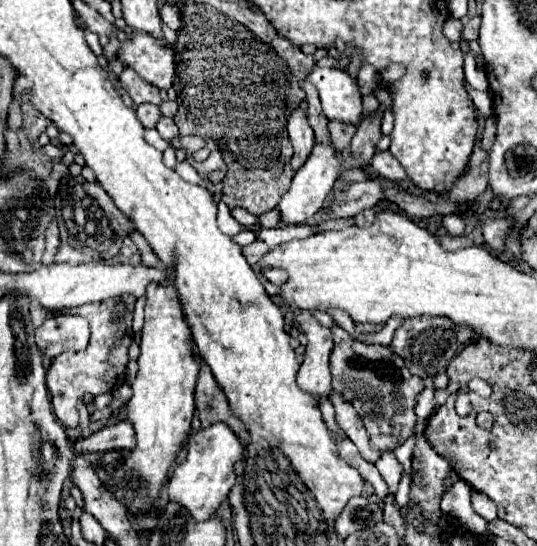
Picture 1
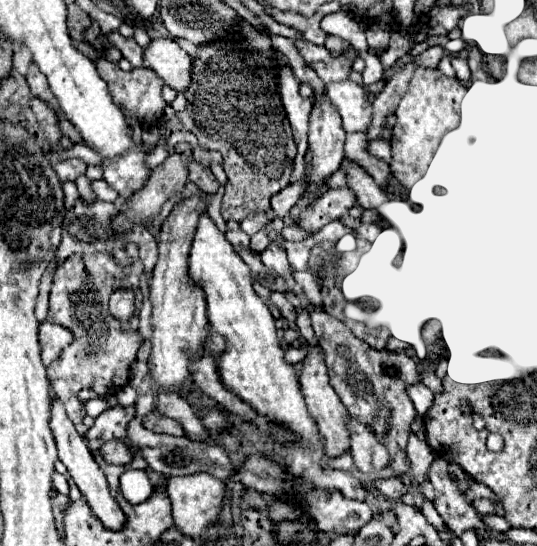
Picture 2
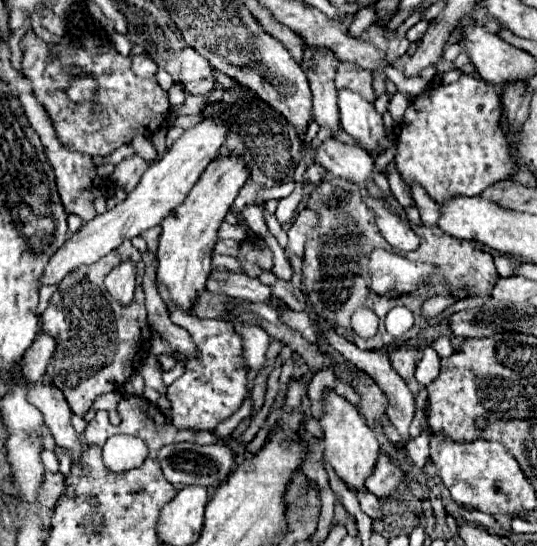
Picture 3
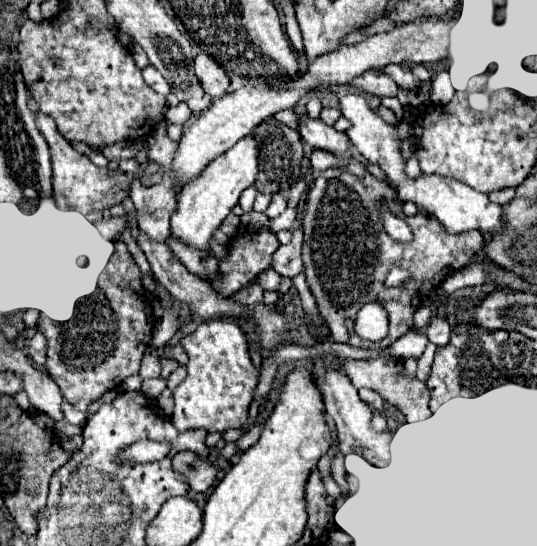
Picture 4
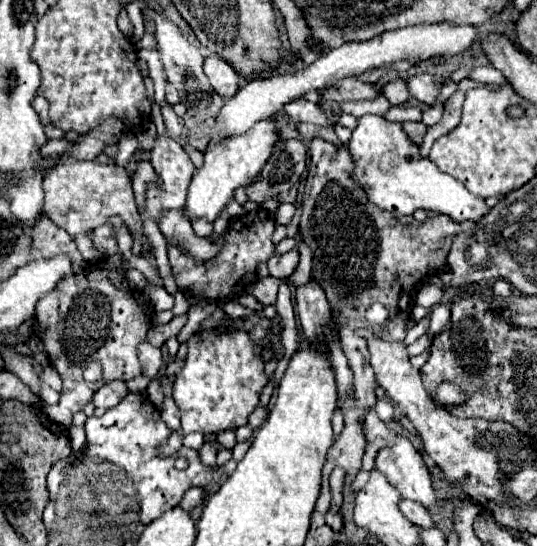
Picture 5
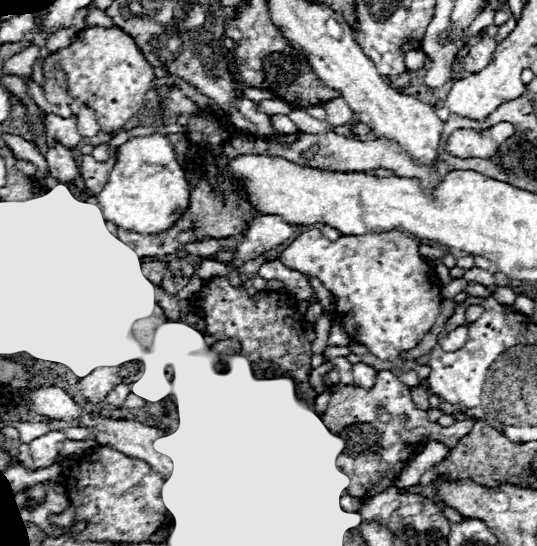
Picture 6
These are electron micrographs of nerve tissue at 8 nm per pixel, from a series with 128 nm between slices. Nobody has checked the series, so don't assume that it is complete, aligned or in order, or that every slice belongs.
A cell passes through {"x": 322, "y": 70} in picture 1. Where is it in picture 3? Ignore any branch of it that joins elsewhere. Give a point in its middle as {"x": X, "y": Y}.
{"x": 358, "y": 118}

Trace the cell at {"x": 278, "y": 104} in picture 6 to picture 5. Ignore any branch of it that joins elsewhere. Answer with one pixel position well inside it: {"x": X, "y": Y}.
{"x": 413, "y": 335}

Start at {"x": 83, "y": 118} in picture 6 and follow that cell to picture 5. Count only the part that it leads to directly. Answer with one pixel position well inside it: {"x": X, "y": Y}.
{"x": 452, "y": 114}

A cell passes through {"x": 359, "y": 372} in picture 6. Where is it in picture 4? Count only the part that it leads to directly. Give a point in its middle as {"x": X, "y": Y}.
{"x": 151, "y": 366}

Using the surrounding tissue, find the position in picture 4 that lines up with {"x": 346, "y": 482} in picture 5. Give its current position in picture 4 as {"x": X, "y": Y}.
{"x": 346, "y": 482}

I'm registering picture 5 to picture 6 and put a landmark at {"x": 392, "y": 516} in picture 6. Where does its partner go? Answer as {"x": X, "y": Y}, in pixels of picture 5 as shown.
{"x": 4, "y": 340}

